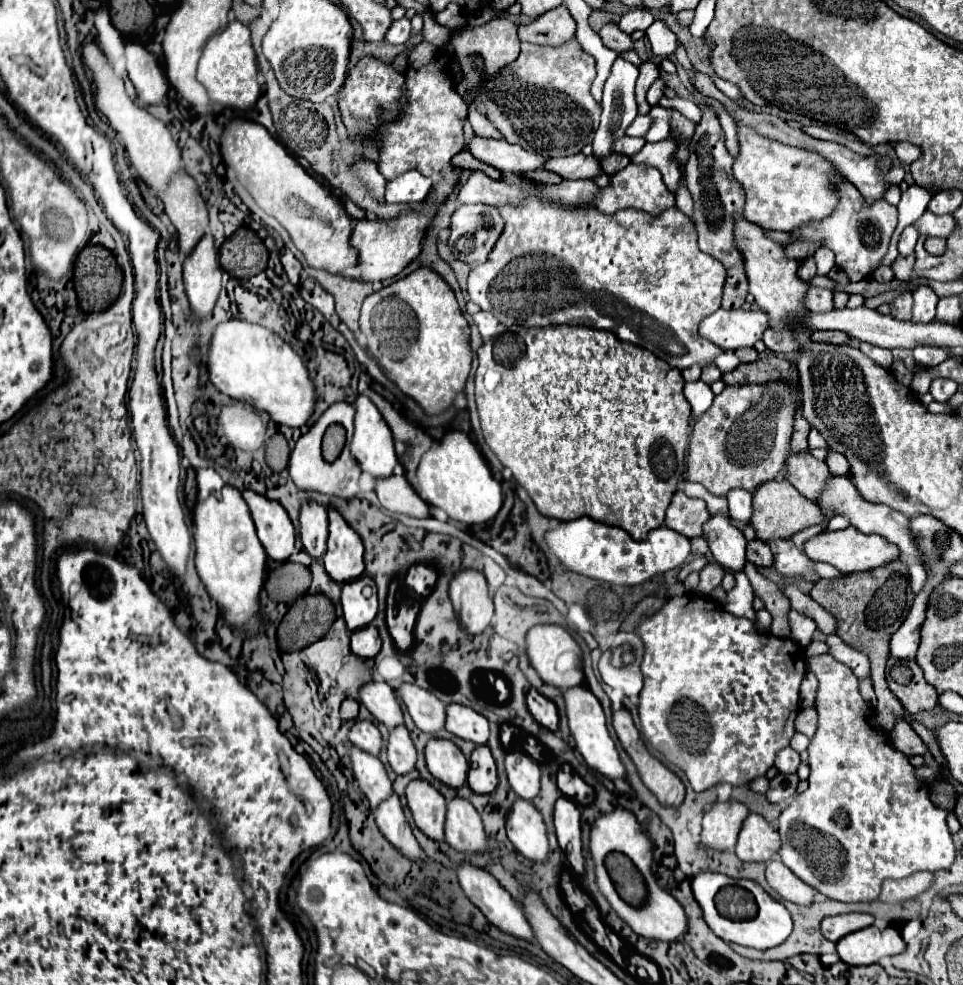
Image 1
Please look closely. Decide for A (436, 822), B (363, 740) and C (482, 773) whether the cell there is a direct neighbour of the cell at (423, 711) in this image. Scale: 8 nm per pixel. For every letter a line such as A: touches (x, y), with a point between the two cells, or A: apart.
A: apart
B: apart
C: apart

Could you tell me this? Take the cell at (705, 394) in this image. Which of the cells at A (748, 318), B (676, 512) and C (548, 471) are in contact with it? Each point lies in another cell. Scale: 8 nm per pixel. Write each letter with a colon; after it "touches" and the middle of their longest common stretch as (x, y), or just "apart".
A: apart
B: apart
C: touches (685, 395)

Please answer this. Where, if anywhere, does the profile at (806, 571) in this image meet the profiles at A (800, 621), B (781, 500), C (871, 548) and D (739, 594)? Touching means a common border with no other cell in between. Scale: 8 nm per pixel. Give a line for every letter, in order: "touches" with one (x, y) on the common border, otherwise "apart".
A: apart
B: touches (780, 538)
C: touches (809, 557)
D: apart

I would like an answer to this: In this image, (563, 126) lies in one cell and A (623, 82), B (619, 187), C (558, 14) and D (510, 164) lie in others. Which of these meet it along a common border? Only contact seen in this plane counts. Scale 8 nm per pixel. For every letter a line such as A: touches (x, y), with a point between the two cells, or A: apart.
A: touches (598, 122)
B: apart
C: touches (547, 44)
D: touches (525, 148)

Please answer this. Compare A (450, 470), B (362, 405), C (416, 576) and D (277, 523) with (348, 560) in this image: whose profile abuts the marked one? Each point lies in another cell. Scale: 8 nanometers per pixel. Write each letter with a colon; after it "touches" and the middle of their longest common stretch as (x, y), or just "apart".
A: apart
B: apart
C: apart
D: apart

